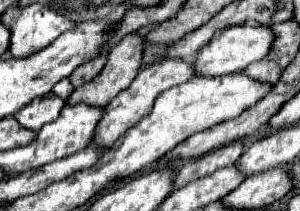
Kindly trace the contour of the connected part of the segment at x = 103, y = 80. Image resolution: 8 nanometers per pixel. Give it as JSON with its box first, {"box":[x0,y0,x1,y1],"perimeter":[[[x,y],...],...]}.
{"box":[66,34,144,106],"perimeter":[[[126,34],[110,52],[108,62],[92,82],[86,86],[74,88],[66,104],[88,104],[88,106],[106,106],[120,90],[130,86],[136,78],[142,64],[144,42],[138,34]]]}

